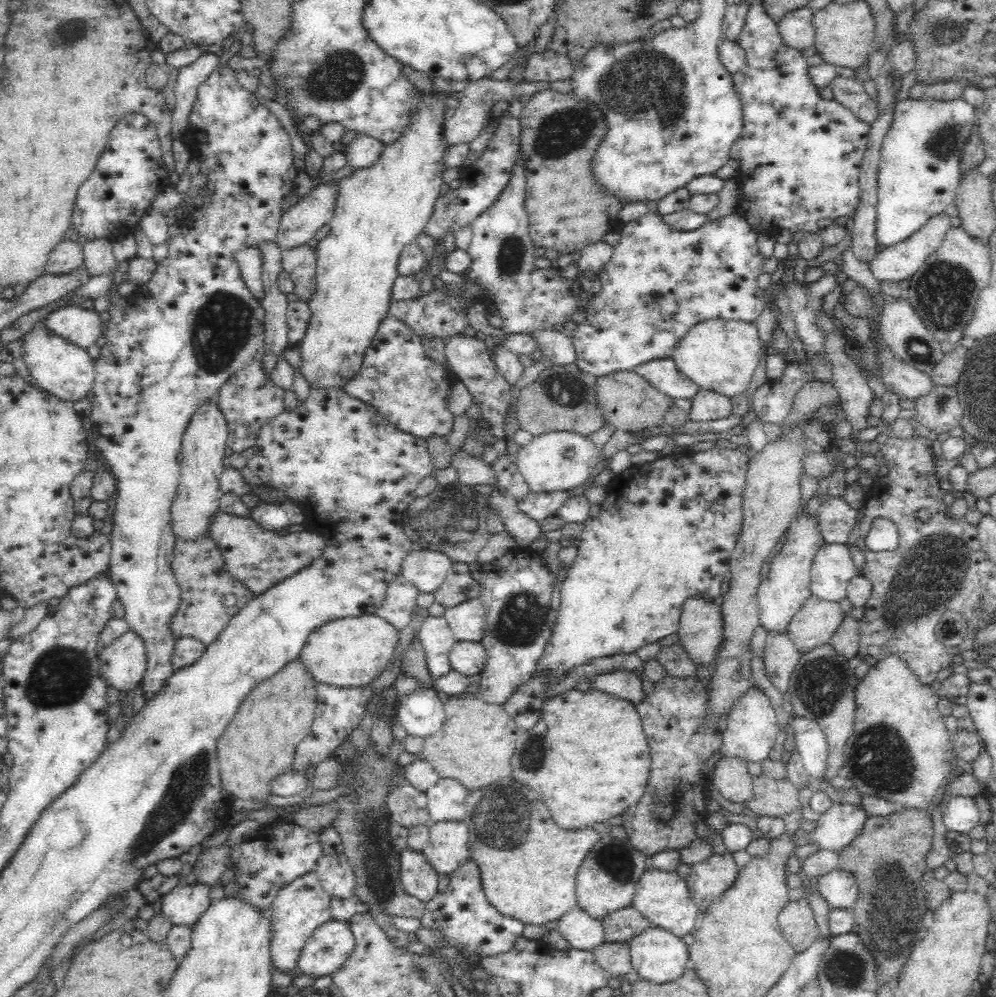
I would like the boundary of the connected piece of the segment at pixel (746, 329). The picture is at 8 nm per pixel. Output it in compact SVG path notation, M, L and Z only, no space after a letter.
M734 319L703 320L680 340L672 358L676 367L702 389L726 396L746 394L762 352L755 321Z

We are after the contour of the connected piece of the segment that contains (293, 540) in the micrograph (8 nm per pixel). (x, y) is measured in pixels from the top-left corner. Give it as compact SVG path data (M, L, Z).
M220 509L209 518L208 533L218 543L227 570L248 586L255 596L312 564L324 548L319 534L302 530L279 536L268 528L262 528L250 516L234 516Z

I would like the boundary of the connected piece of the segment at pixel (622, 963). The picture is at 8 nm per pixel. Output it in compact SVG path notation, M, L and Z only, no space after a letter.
M604 941L595 946L592 951L595 963L608 971L611 977L623 979L633 970L629 943Z

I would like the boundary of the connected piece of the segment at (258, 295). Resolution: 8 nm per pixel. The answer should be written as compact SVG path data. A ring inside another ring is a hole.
M252 245L244 246L233 252L233 259L240 269L241 279L252 296L260 303L264 298L261 279L262 263L258 250Z

